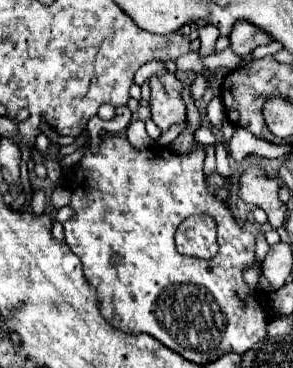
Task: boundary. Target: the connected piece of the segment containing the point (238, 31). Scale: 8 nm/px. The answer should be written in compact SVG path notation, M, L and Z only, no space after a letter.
M239 20L231 32L231 50L239 56L245 56L249 52L253 52L257 46L265 46L269 44L273 38L263 32L261 28L253 26L251 22L245 22L245 20Z

